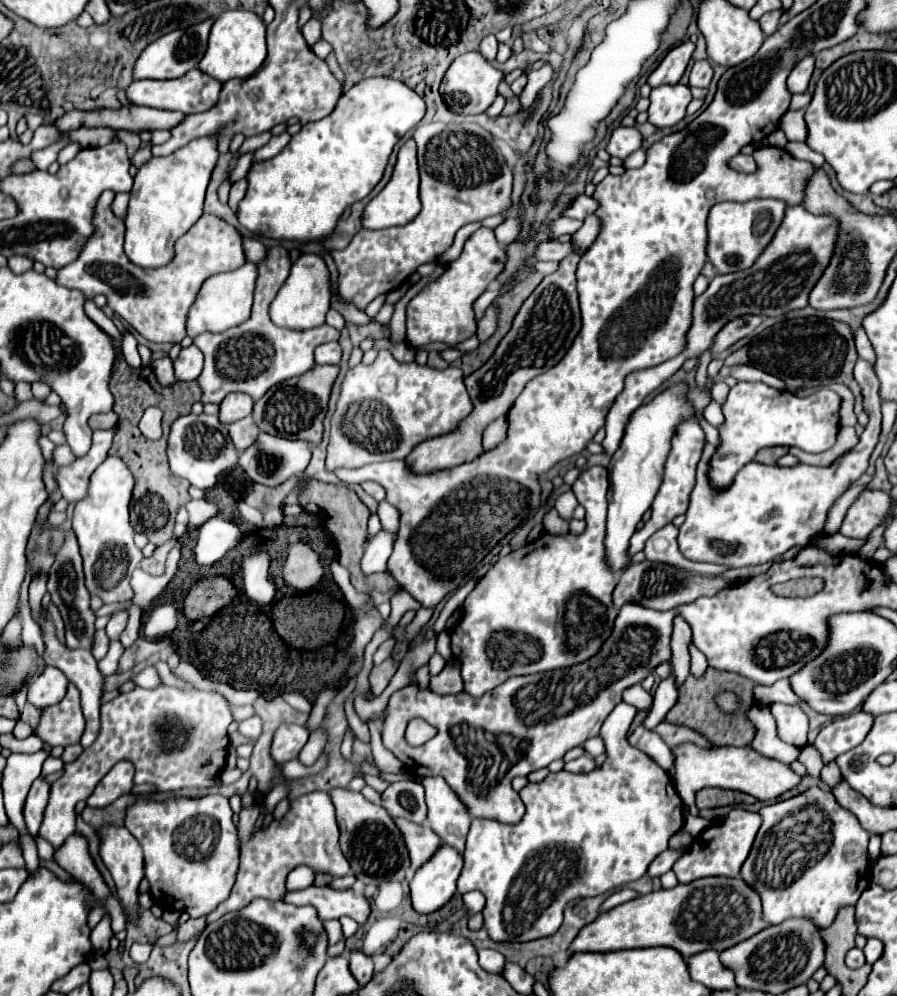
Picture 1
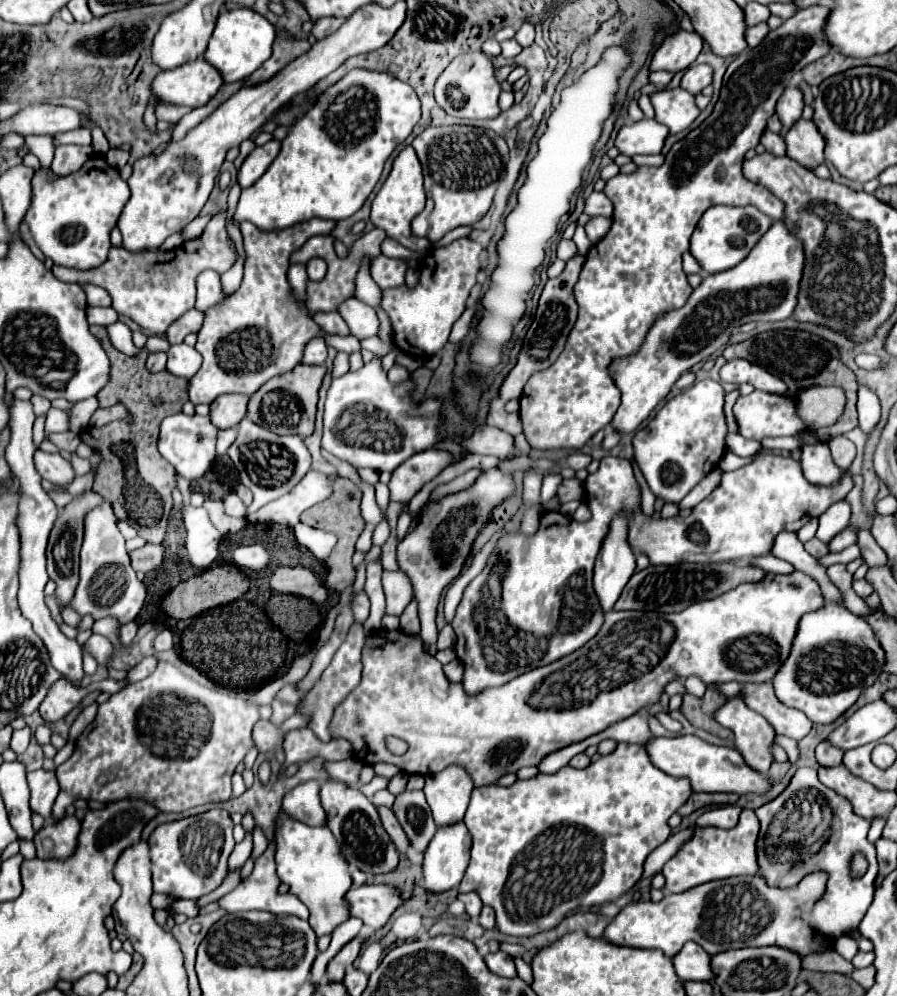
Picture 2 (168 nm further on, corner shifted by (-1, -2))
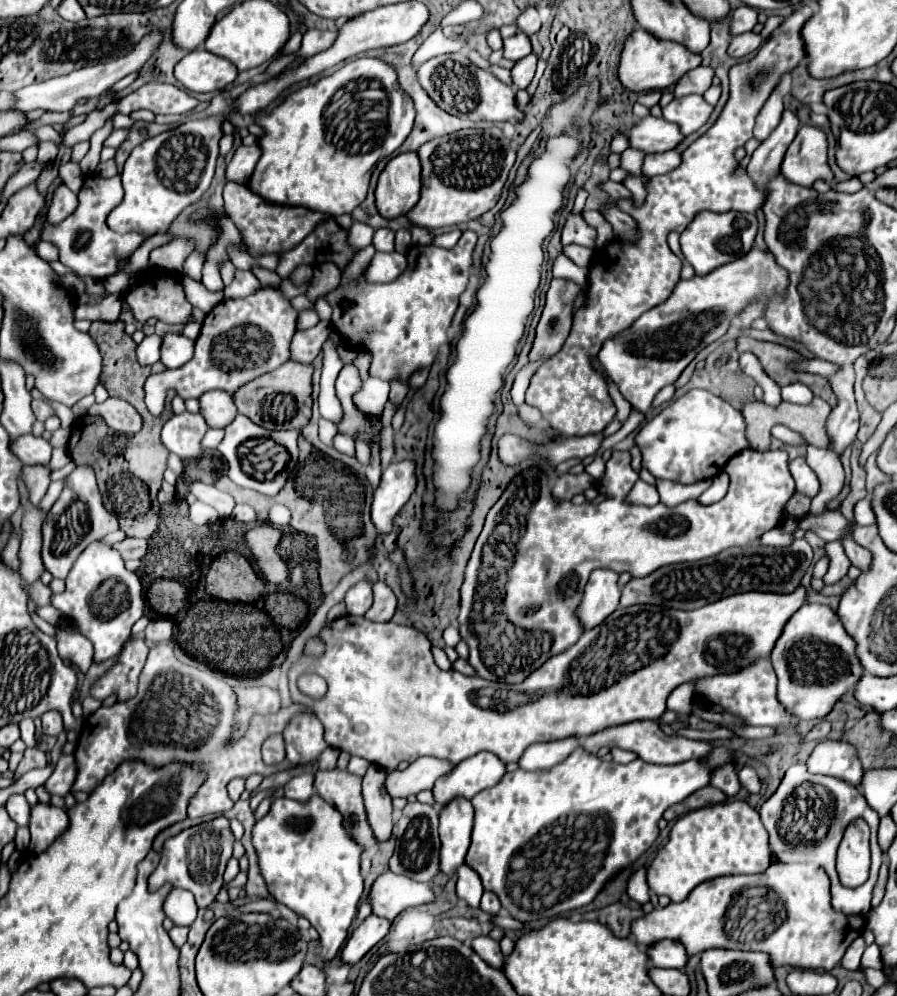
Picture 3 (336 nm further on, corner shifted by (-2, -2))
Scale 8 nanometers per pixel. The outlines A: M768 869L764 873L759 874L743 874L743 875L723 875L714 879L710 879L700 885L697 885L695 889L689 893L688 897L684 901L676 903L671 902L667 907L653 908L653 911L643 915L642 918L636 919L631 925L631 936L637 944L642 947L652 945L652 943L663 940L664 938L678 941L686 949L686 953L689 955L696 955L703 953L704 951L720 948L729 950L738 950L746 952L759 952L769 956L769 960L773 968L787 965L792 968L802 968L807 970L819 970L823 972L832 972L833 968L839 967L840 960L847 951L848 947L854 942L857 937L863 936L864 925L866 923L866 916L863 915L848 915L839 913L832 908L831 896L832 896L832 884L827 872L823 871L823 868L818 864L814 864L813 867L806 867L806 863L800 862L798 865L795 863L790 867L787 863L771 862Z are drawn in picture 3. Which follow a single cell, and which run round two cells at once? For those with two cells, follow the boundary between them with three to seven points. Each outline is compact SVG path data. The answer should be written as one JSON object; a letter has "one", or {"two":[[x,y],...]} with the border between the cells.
{"A":"one"}

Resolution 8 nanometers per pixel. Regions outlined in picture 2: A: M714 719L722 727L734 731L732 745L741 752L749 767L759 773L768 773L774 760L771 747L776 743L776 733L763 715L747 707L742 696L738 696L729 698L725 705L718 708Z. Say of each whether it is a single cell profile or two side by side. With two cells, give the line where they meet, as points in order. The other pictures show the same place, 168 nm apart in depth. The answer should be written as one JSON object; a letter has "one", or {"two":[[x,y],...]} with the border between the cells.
{"A":"one"}

